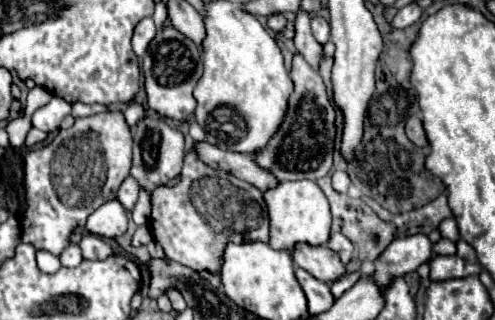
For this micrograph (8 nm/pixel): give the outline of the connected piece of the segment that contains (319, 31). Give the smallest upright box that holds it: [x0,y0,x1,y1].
[312,16,330,44]

